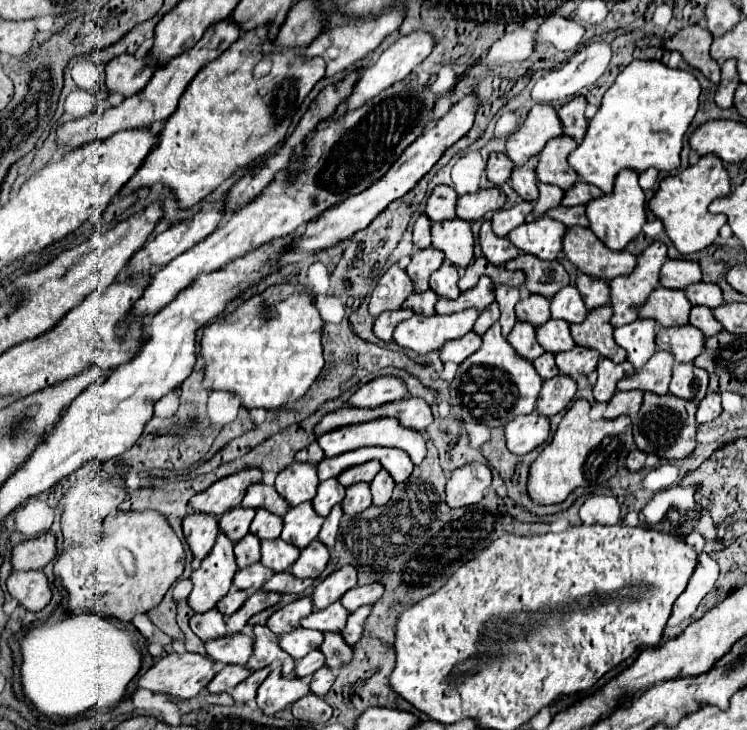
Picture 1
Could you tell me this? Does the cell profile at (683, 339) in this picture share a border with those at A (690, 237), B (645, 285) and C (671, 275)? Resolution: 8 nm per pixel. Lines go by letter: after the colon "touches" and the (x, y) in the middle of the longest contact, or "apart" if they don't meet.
A: apart
B: apart
C: apart

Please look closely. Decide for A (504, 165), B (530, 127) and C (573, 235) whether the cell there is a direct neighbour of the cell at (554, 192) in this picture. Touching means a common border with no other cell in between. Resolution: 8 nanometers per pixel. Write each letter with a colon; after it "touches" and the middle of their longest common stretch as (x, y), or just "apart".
A: apart
B: apart
C: apart

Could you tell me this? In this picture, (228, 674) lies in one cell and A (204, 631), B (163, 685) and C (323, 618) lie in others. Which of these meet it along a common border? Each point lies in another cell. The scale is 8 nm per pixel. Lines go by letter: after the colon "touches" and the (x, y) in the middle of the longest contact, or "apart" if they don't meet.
A: apart
B: touches (212, 679)
C: apart

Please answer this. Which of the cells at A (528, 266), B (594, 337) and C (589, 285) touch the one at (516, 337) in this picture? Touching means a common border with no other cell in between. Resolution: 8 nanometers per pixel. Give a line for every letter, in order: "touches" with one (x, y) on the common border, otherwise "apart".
A: apart
B: apart
C: apart

